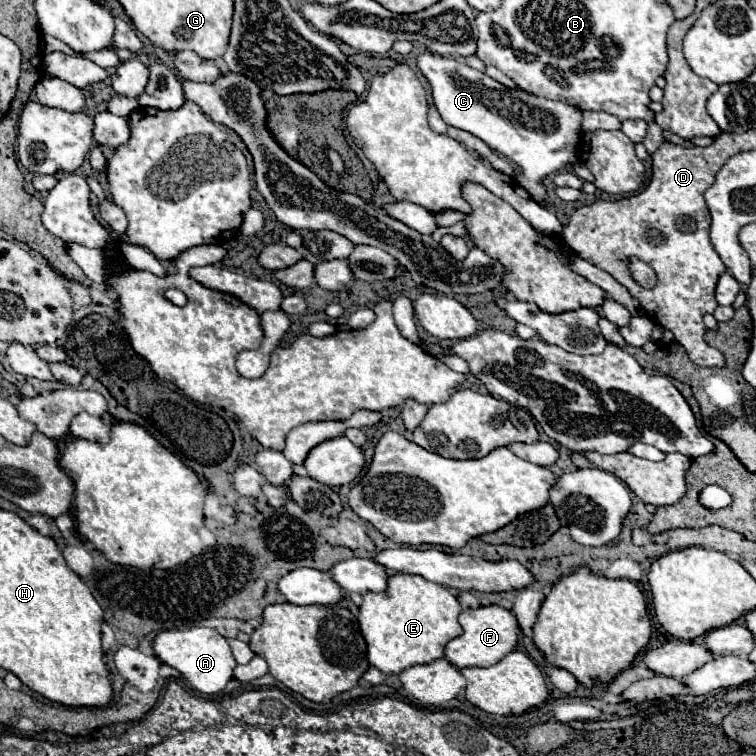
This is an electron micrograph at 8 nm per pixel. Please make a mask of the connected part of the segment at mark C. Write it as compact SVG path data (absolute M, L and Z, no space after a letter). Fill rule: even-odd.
M421 54L417 64L431 84L431 96L443 122L447 126L471 132L491 150L513 160L521 168L519 184L527 188L537 202L547 204L545 188L539 184L539 180L579 160L581 112L565 102L547 100L519 88L507 88L455 58Z

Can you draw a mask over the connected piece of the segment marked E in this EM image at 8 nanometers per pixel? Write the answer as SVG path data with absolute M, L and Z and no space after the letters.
M393 574L389 588L381 594L367 592L359 606L359 626L367 642L367 660L383 674L399 674L415 664L429 664L443 656L449 638L461 636L457 616L459 600L441 584L421 576Z

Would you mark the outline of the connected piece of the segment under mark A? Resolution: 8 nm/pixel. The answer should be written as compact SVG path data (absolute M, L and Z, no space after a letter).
M187 628L187 630L165 630L153 640L155 656L179 670L187 682L203 692L203 694L215 694L225 688L225 684L233 678L233 670L237 666L235 656L227 644L227 640L213 628Z

